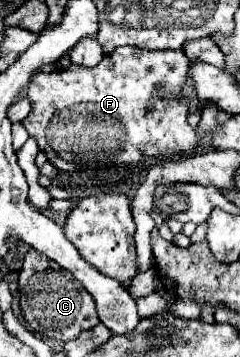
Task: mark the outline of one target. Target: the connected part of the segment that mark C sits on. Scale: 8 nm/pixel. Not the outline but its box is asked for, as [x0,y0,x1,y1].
[19,249,99,341]

